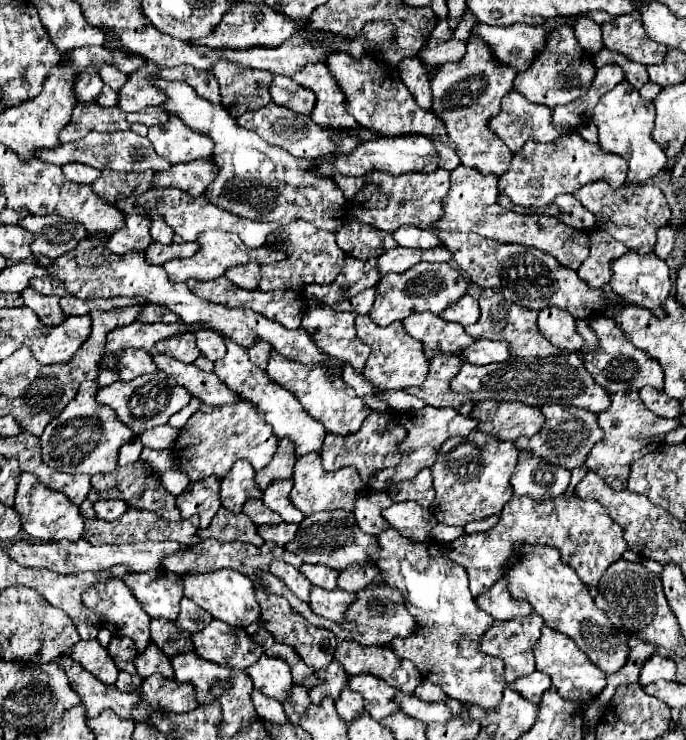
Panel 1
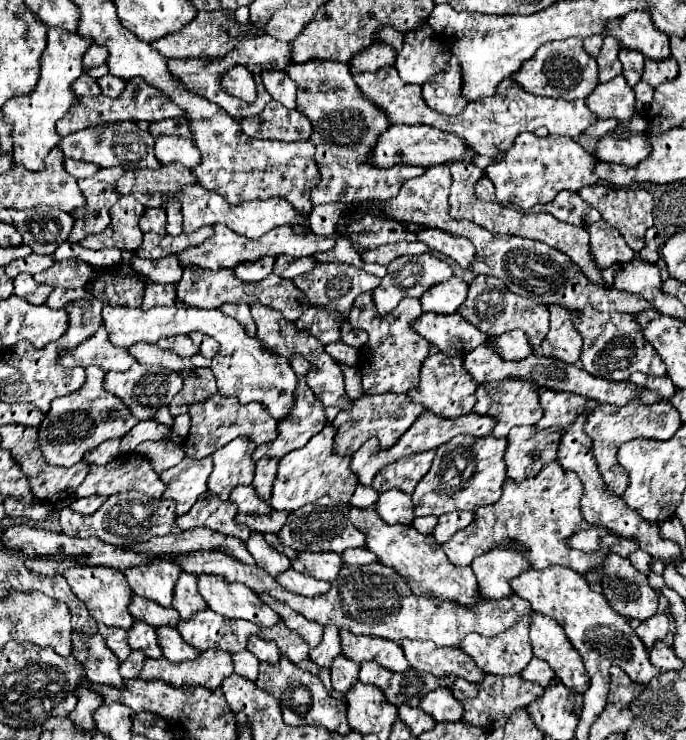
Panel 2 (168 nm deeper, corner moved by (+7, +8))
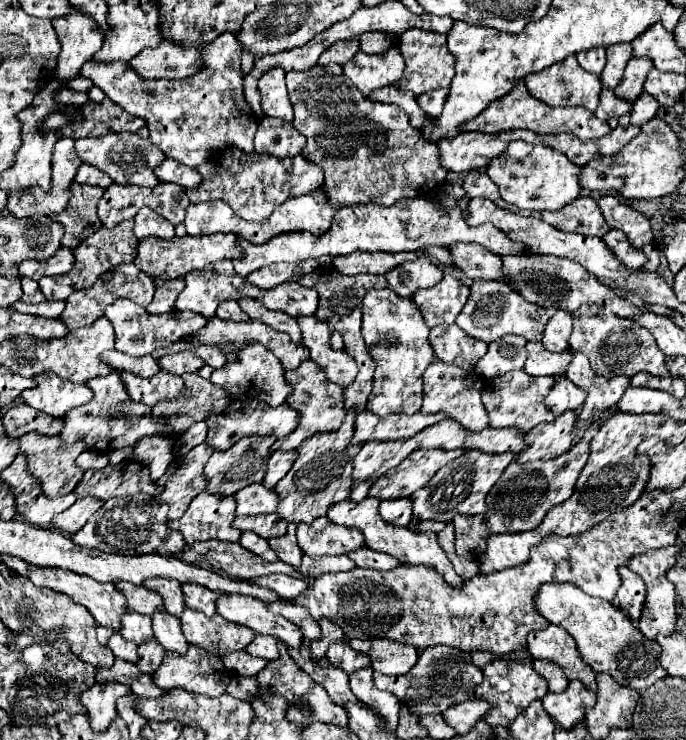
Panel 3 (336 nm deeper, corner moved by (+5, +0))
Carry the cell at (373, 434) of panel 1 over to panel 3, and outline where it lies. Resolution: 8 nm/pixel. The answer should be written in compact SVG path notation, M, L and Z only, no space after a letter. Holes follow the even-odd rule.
M361 412L355 420L353 444L365 444L371 440L407 440L419 434L423 428L445 420L443 414L395 414L395 416L375 416L373 412Z

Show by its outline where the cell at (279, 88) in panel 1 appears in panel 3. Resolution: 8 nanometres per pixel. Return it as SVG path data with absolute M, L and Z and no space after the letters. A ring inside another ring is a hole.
M273 68L259 78L261 106L267 116L275 116L291 122L293 120L291 100L287 100L287 88L283 80L285 80L283 68Z

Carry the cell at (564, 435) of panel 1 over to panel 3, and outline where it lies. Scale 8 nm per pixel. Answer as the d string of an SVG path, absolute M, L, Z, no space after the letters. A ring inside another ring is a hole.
M563 378L561 382L557 382L553 388L551 388L551 392L547 394L547 398L545 398L545 404L547 404L547 408L555 414L555 416L561 416L563 412L569 412L569 410L579 410L581 408L581 404L583 404L583 400L585 400L585 396L583 396L585 392L583 390L579 390L573 382L569 382L567 378Z

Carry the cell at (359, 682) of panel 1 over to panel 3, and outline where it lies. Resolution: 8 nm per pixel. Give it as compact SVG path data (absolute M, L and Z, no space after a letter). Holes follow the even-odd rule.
M431 646L425 648L419 654L417 664L411 668L411 672L403 676L385 676L375 672L373 684L379 690L393 692L413 714L425 716L425 714L441 714L453 704L473 700L473 688L483 680L483 672L473 666L471 654L449 648L449 646Z

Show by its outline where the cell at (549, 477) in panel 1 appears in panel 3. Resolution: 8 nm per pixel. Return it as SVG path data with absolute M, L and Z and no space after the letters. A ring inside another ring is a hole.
M565 412L563 416L555 418L553 422L543 422L529 430L527 436L527 448L515 456L519 464L531 462L531 460L551 460L561 456L573 446L573 424L577 420L575 412Z

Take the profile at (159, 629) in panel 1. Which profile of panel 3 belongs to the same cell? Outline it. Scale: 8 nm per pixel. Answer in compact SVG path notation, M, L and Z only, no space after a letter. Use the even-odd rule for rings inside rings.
M117 582L117 588L121 588L121 592L127 598L127 610L131 612L139 612L139 614L155 614L157 610L163 610L163 602L159 598L159 594L143 588L143 586L135 586L135 584L127 584L127 582Z

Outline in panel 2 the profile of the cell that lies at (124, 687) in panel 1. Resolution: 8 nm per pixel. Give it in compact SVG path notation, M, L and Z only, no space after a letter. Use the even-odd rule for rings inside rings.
M133 650L133 652L127 656L127 660L121 664L121 676L123 676L125 680L137 678L139 672L141 672L141 668L143 668L143 664L145 664L145 658L147 658L145 652Z

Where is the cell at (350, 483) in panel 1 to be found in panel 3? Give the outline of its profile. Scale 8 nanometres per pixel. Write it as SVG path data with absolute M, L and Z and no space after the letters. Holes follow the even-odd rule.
M349 410L341 428L335 432L323 432L317 434L309 440L305 440L297 448L297 460L287 472L285 478L279 480L275 486L275 492L279 496L279 506L277 514L285 518L287 522L313 522L319 516L327 514L327 508L331 504L339 504L343 500L349 500L351 486L353 486L353 458L359 452L359 446L351 444L353 436L353 422L355 422L355 412Z

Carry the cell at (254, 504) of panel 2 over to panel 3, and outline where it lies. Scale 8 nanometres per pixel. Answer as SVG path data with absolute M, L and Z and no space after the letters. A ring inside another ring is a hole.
M251 484L235 494L235 502L239 516L259 516L275 512L279 496L263 484Z

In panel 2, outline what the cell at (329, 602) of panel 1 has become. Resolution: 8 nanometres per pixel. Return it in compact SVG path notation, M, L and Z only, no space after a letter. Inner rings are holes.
M293 568L281 572L277 576L277 582L287 588L289 592L297 592L297 594L303 594L303 596L317 596L317 594L325 594L329 590L329 582L321 582L321 580L315 580L313 576L309 574L301 574Z

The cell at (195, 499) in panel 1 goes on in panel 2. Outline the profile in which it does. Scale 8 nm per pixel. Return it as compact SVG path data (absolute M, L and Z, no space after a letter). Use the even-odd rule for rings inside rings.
M183 458L177 466L159 474L159 478L167 484L163 500L175 500L177 516L187 514L195 500L207 492L207 478L213 470L211 458L191 460Z

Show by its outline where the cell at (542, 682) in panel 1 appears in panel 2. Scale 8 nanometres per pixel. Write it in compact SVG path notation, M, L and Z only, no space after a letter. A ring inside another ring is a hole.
M533 658L533 660L523 668L521 676L525 676L525 680L537 682L539 686L545 688L545 686L555 678L555 672L553 672L553 668L549 668L549 664L545 664L543 660Z

